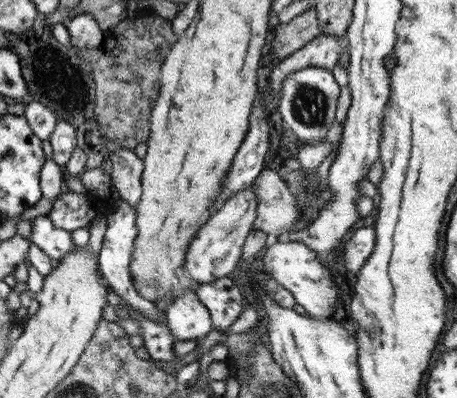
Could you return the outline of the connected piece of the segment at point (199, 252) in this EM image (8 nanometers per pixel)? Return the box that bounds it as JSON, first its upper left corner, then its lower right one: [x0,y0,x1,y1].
[184,185,256,284]

